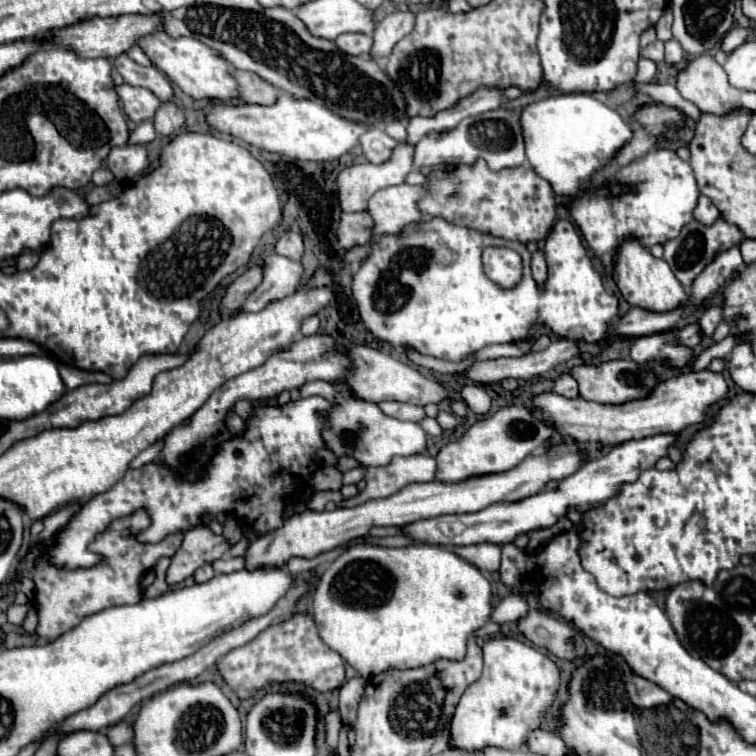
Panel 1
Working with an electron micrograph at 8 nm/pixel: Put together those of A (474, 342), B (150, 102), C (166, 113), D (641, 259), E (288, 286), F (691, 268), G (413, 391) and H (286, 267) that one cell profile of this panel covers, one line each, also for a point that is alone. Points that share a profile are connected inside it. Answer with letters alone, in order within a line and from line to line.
A
B
C
D
E H
F
G

